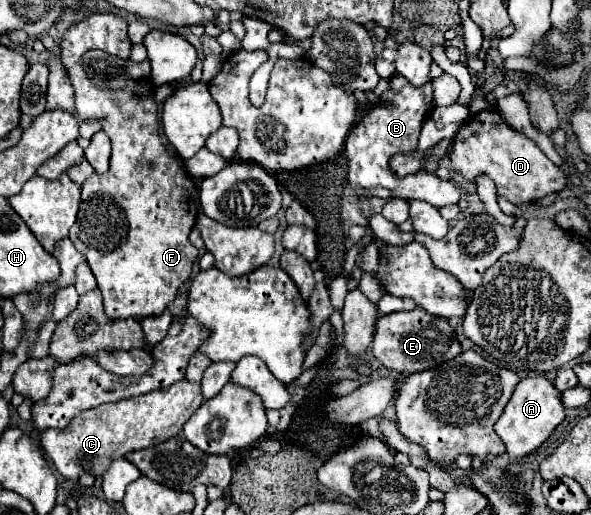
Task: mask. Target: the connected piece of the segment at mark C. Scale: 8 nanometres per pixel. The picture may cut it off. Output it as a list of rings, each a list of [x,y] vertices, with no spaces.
[[[180,380],[174,386],[166,388],[166,390],[154,390],[136,398],[128,398],[128,400],[118,400],[114,404],[100,404],[98,408],[90,408],[90,410],[82,410],[80,414],[76,414],[76,418],[70,420],[70,424],[62,430],[54,430],[48,428],[40,434],[40,446],[44,450],[44,454],[48,456],[48,460],[54,464],[54,468],[66,478],[66,480],[76,480],[82,474],[92,474],[94,478],[104,476],[108,466],[116,460],[116,458],[124,458],[128,452],[132,450],[142,450],[142,448],[150,448],[156,446],[160,442],[166,442],[168,438],[176,436],[182,426],[188,422],[188,418],[202,406],[204,398],[200,394],[200,384],[188,382],[188,380]]]

